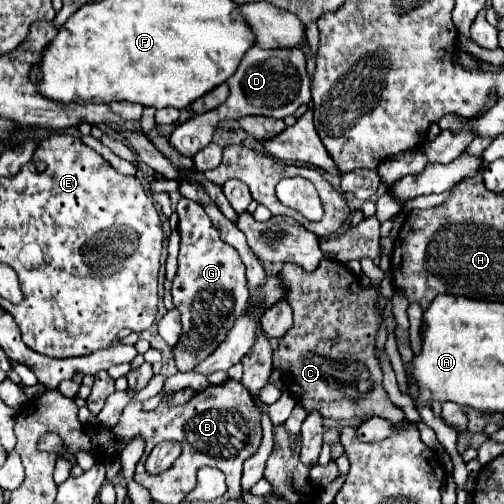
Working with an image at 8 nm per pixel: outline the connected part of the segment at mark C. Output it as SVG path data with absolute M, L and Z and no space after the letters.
M322 260L314 272L306 272L296 264L284 264L280 276L288 280L288 304L294 312L294 326L278 340L278 350L274 352L276 368L282 370L282 380L294 398L302 402L302 406L312 412L312 408L320 408L324 418L342 420L342 418L358 418L368 420L372 416L384 418L392 424L402 422L406 416L402 408L394 406L382 386L382 370L378 366L376 350L376 334L380 324L380 312L376 310L376 290L362 288L360 278L348 270L344 264L336 264L336 260Z

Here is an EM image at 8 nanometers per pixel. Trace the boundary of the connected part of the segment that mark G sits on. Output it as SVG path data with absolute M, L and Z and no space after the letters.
M180 198L176 204L178 212L178 232L180 232L180 254L178 254L178 272L172 280L172 298L174 306L180 310L182 336L172 348L172 356L178 372L188 372L196 368L210 352L224 340L232 320L244 312L248 300L248 286L244 264L238 252L220 240L220 234L212 228L208 214L200 204Z

